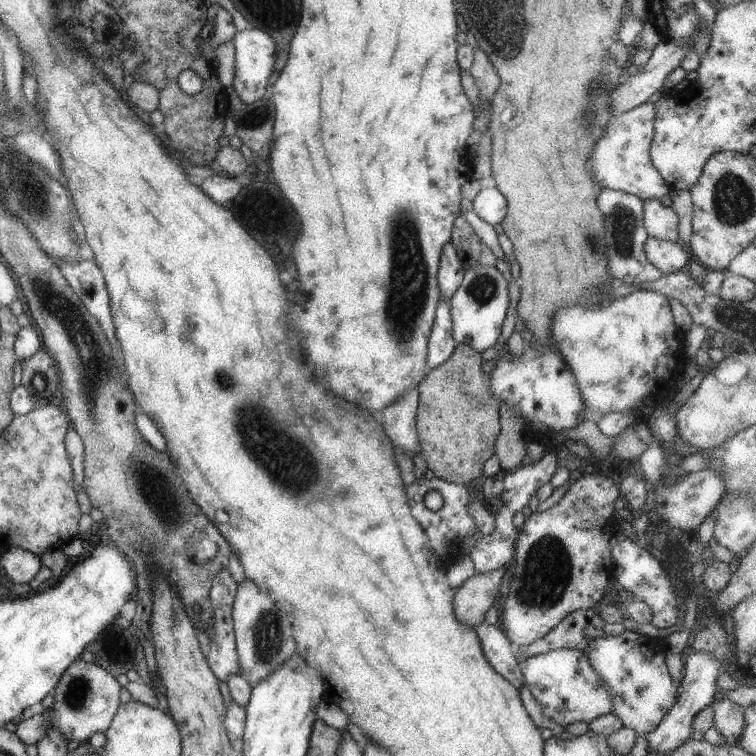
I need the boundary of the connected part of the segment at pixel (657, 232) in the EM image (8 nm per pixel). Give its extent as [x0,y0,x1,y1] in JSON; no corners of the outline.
[643,198,679,242]

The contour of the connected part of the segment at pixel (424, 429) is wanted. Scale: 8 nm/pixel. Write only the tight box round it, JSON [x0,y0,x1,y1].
[417,344,499,485]

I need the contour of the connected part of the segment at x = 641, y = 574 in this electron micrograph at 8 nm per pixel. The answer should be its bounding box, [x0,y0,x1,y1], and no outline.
[609,531,679,629]

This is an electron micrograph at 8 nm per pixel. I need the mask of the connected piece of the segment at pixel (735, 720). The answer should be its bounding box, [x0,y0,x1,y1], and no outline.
[710,697,744,745]

